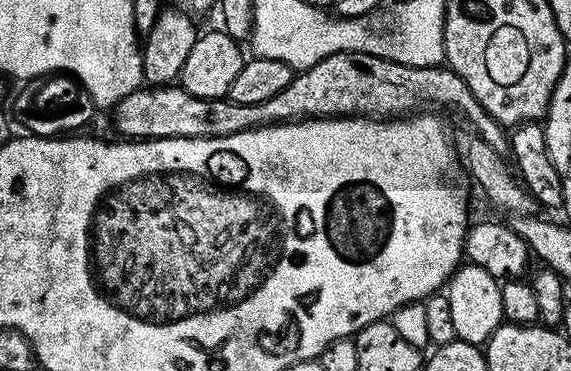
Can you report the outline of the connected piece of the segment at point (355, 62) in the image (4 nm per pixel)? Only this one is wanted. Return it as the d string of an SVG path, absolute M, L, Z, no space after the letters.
M337 52L333 56L325 56L325 60L313 64L313 68L298 71L289 85L277 92L277 96L269 96L269 100L261 100L261 104L237 104L230 97L193 96L179 84L148 85L129 92L129 96L116 103L110 114L119 133L116 135L127 140L146 140L231 136L233 132L254 126L308 118L366 116L386 120L392 116L407 116L424 108L439 108L435 106L452 106L460 110L495 150L502 151L508 145L509 138L504 127L488 116L467 87L467 82L446 65L417 68L365 52Z

